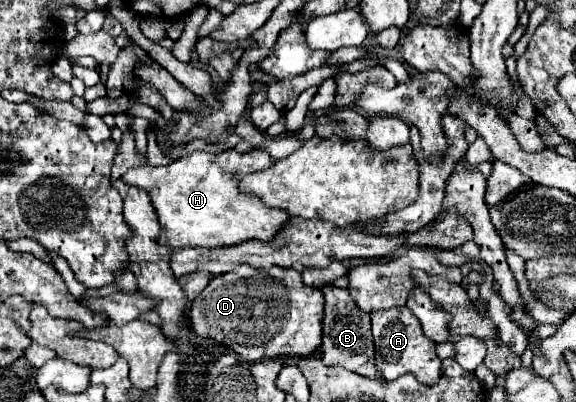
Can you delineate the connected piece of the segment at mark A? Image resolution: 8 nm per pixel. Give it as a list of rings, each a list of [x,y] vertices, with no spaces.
[[[394,307],[386,311],[374,311],[372,313],[372,335],[376,345],[376,369],[386,379],[392,381],[404,373],[412,373],[420,383],[434,385],[438,377],[442,375],[440,369],[440,357],[436,355],[436,343],[426,339],[418,319],[410,313],[408,307]]]

